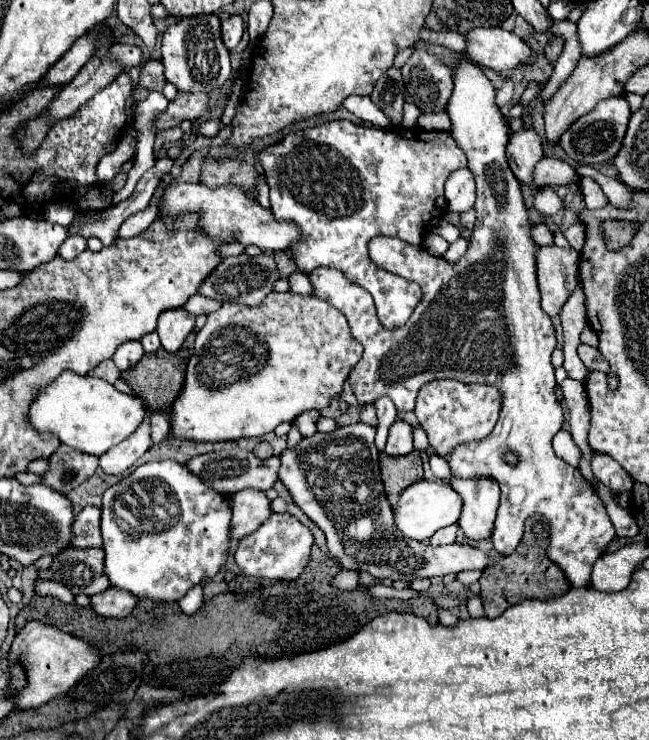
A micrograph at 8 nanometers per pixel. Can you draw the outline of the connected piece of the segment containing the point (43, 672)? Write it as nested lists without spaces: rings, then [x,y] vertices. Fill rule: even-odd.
[[[28,621],[26,627],[20,631],[20,635],[16,635],[8,653],[10,653],[8,655],[10,667],[18,665],[24,671],[24,679],[26,679],[22,689],[6,691],[6,699],[12,703],[14,711],[36,709],[40,705],[50,703],[58,695],[64,695],[66,689],[78,683],[78,677],[82,677],[82,673],[90,671],[100,661],[98,651],[86,645],[82,639],[62,633],[56,627],[42,625],[40,621]]]

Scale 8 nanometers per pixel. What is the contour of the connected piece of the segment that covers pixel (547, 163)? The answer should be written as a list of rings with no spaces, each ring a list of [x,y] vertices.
[[[544,157],[538,163],[538,169],[534,169],[534,175],[538,177],[538,185],[542,187],[544,185],[570,185],[580,179],[566,161],[560,161],[554,157]]]

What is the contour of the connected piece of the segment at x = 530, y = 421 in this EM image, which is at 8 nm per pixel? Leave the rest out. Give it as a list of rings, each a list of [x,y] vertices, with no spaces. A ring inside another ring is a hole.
[[[458,57],[458,59],[454,61],[454,65],[452,65],[452,79],[454,79],[454,91],[452,91],[452,97],[450,97],[448,107],[446,107],[448,117],[450,117],[450,121],[452,121],[450,133],[452,133],[454,141],[458,143],[458,147],[462,147],[462,151],[466,153],[466,157],[468,157],[468,169],[474,173],[474,177],[476,177],[476,187],[478,187],[476,205],[474,205],[474,207],[476,207],[476,225],[474,225],[474,233],[472,233],[472,237],[470,237],[466,255],[464,255],[460,261],[450,263],[450,261],[446,261],[446,259],[442,259],[442,257],[440,257],[440,259],[438,259],[438,257],[430,257],[430,255],[424,251],[424,247],[414,247],[414,245],[410,245],[410,243],[406,243],[406,241],[402,241],[402,239],[394,239],[394,237],[374,237],[374,239],[368,243],[370,259],[372,259],[374,263],[378,263],[378,267],[382,267],[382,269],[386,269],[386,271],[390,271],[390,273],[394,273],[394,275],[400,275],[400,277],[404,277],[404,279],[410,279],[410,281],[414,281],[414,283],[418,283],[418,285],[422,287],[422,301],[420,301],[418,307],[414,309],[414,317],[410,317],[410,321],[408,321],[406,325],[402,325],[402,327],[398,327],[398,329],[394,329],[394,331],[382,329],[382,325],[378,323],[378,317],[376,317],[376,309],[374,309],[372,297],[370,297],[362,287],[356,287],[356,285],[350,283],[342,273],[334,271],[334,269],[314,269],[314,273],[310,273],[310,281],[312,281],[312,287],[314,287],[312,295],[318,297],[318,299],[322,299],[322,301],[326,301],[326,303],[330,303],[330,305],[334,305],[334,307],[346,317],[346,321],[348,321],[348,325],[350,325],[350,331],[352,331],[352,337],[364,347],[362,359],[352,367],[352,371],[350,371],[350,375],[348,375],[348,383],[350,383],[352,393],[356,395],[356,399],[358,399],[360,405],[374,403],[374,401],[380,399],[380,397],[390,397],[398,411],[414,411],[414,403],[416,403],[416,397],[418,397],[420,387],[426,385],[426,383],[430,383],[430,381],[434,381],[434,379],[456,379],[456,381],[462,381],[462,383],[482,383],[482,385],[492,385],[492,387],[496,387],[496,389],[500,391],[502,407],[500,407],[500,417],[498,417],[498,421],[496,421],[492,433],[490,433],[486,439],[458,445],[458,447],[452,451],[452,455],[447,459],[449,467],[452,469],[452,475],[456,475],[456,477],[478,477],[478,475],[486,475],[486,477],[494,477],[494,481],[498,481],[498,485],[500,485],[500,489],[502,489],[502,499],[500,499],[498,515],[496,515],[496,521],[494,521],[492,543],[494,543],[494,549],[496,549],[500,555],[508,557],[508,555],[514,553],[514,549],[518,547],[518,543],[520,543],[520,539],[522,539],[526,517],[530,517],[530,515],[534,515],[534,513],[540,513],[540,515],[546,517],[546,525],[544,525],[544,529],[546,529],[546,541],[548,541],[546,557],[548,557],[554,565],[560,567],[560,571],[564,573],[564,577],[568,579],[570,587],[574,587],[574,589],[576,589],[576,587],[586,587],[586,585],[590,583],[590,571],[592,571],[594,561],[596,561],[598,557],[604,555],[606,545],[614,539],[616,533],[614,533],[614,525],[612,525],[612,521],[608,519],[606,509],[604,509],[602,501],[598,499],[594,487],[582,477],[582,473],[580,473],[578,469],[570,467],[566,461],[562,461],[560,457],[556,457],[556,453],[554,453],[554,449],[552,449],[552,437],[560,431],[562,421],[564,421],[564,411],[562,411],[562,407],[558,405],[556,395],[554,395],[554,393],[556,393],[556,381],[554,381],[554,367],[552,367],[552,363],[550,363],[550,355],[552,355],[552,351],[556,349],[556,335],[554,335],[554,327],[552,327],[550,317],[548,317],[548,315],[542,311],[542,307],[540,307],[540,293],[538,293],[536,269],[534,269],[534,249],[536,249],[538,245],[536,245],[536,243],[532,241],[532,237],[530,237],[530,219],[528,219],[528,213],[526,213],[526,207],[524,207],[524,197],[522,197],[520,183],[518,183],[518,179],[514,177],[514,173],[510,171],[508,161],[506,161],[506,143],[508,143],[508,139],[510,139],[510,129],[508,129],[508,125],[506,125],[506,119],[504,119],[500,107],[496,105],[496,89],[494,89],[494,85],[492,85],[492,81],[484,75],[482,67],[478,67],[476,63],[472,63],[472,61],[466,59],[466,57]],[[508,453],[514,453],[514,455],[518,457],[518,461],[516,461],[514,465],[510,465],[510,463],[506,461],[506,455],[508,455]]]

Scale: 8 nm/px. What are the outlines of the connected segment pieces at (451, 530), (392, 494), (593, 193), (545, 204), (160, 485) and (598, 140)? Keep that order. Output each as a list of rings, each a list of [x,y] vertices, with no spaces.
[[[448,525],[448,527],[442,527],[440,531],[436,531],[432,537],[430,537],[430,545],[444,545],[444,543],[454,543],[456,539],[456,531],[458,527],[456,525]]]
[[[412,451],[412,453],[402,455],[402,457],[380,455],[380,471],[382,471],[386,499],[388,499],[388,503],[392,503],[392,507],[396,505],[398,493],[402,489],[424,479],[420,451]]]
[[[582,177],[580,187],[582,187],[582,195],[584,195],[584,201],[586,201],[588,209],[598,209],[598,207],[604,207],[608,203],[600,185],[592,177]]]
[[[544,187],[536,193],[536,199],[534,199],[534,205],[540,213],[544,215],[554,215],[556,211],[560,211],[564,207],[564,201],[550,189],[550,187]]]
[[[164,459],[164,461],[150,461],[140,465],[132,475],[124,477],[120,483],[116,483],[114,487],[106,489],[106,493],[102,495],[102,519],[100,519],[100,529],[102,529],[102,549],[104,549],[104,573],[110,581],[110,587],[114,589],[122,589],[132,593],[138,599],[150,599],[154,603],[178,603],[188,589],[192,589],[196,583],[202,583],[202,579],[206,581],[208,577],[216,575],[218,569],[224,565],[226,553],[228,553],[228,527],[230,527],[230,505],[228,499],[224,499],[222,495],[210,491],[210,487],[202,485],[202,481],[198,481],[198,477],[194,477],[184,465],[172,461],[172,459]]]
[[[624,97],[604,99],[596,105],[596,109],[592,109],[584,117],[576,119],[566,129],[566,133],[560,137],[560,147],[574,161],[580,161],[586,165],[606,163],[618,153],[622,139],[624,139],[624,133],[626,133],[626,127],[628,127],[628,119],[630,119],[630,107],[628,107],[628,101]]]

